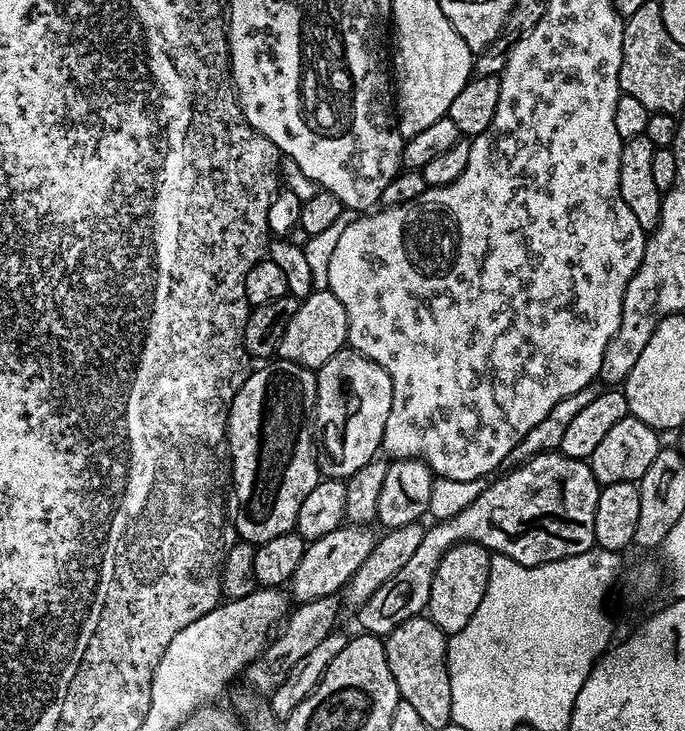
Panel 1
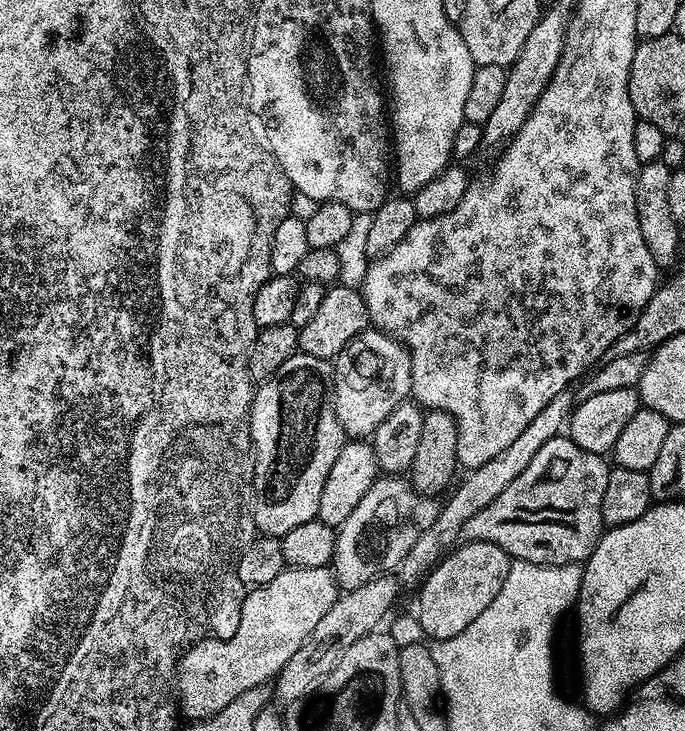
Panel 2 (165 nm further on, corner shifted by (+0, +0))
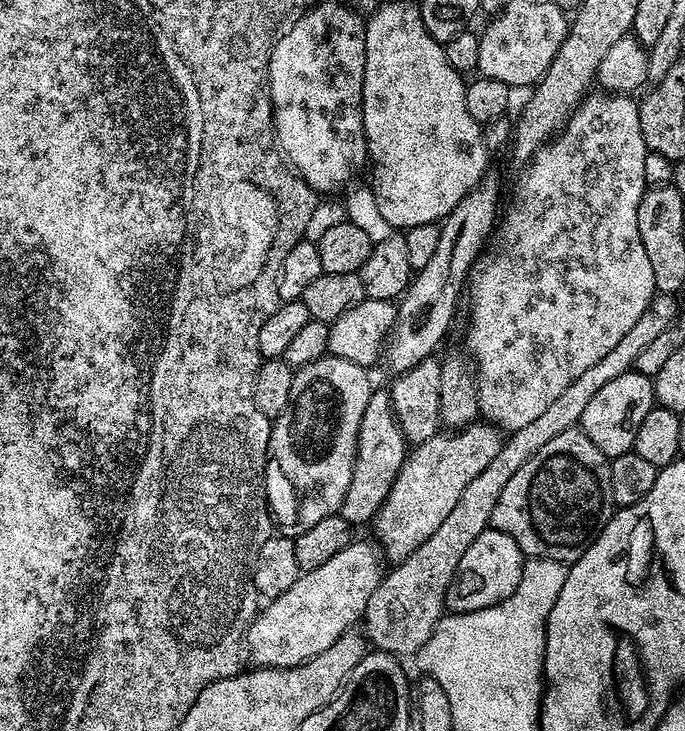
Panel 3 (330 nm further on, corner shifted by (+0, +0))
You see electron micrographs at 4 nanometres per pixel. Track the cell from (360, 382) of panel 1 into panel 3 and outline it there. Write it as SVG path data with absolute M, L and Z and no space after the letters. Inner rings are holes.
M493 174L485 175L462 202L440 224L438 234L438 250L434 250L434 258L426 262L413 275L408 289L398 301L396 309L396 324L392 334L386 341L382 353L383 359L393 368L393 373L399 374L410 370L423 360L429 359L432 352L444 340L452 319L456 316L456 303L460 300L460 287L465 287L470 273L481 257L488 234L498 220L496 210L500 204L500 180Z

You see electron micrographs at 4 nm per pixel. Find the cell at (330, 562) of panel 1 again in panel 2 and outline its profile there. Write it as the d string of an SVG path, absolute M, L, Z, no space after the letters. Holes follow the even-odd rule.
M396 474L381 475L336 533L330 567L337 585L344 592L358 590L358 586L399 569L402 558L410 554L410 546L422 538L439 513L440 504L431 496L415 492L407 479Z

